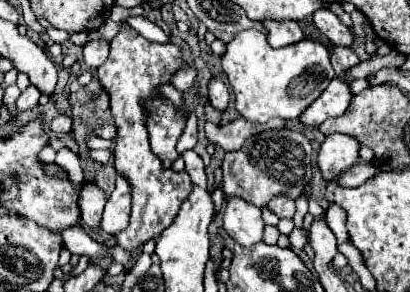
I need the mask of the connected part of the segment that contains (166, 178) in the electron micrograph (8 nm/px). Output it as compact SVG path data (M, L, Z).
M124 25L122 31L110 41L108 59L98 67L98 81L110 97L110 111L118 127L114 167L122 175L128 175L128 183L132 185L130 223L124 231L120 231L120 235L116 235L116 241L130 253L140 249L148 239L158 239L160 231L174 221L180 203L192 191L192 181L188 173L176 173L174 169L166 169L164 165L160 165L160 159L156 159L156 155L152 153L146 131L148 109L144 105L146 99L160 99L160 85L170 83L178 69L186 65L188 63L178 45L152 43L144 39L138 31L134 31L130 25Z

